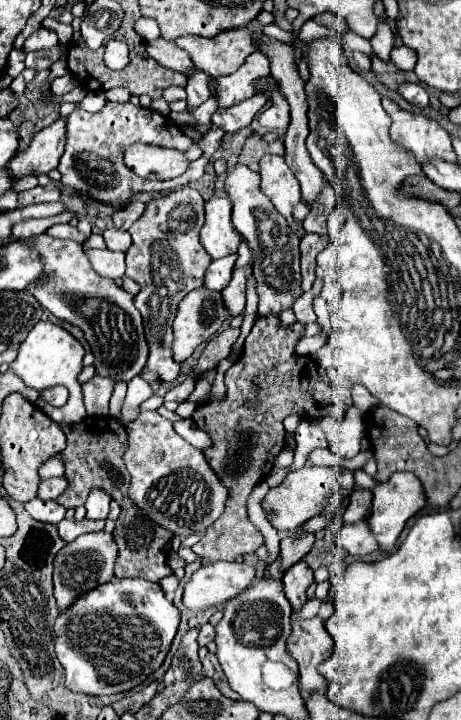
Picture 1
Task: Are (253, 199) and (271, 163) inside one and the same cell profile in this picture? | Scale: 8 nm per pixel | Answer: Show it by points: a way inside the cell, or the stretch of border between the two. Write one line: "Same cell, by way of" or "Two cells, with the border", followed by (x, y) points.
Two cells, with the border (259, 172), (261, 176), (260, 190), (272, 201), (273, 207), (276, 207), (276, 210), (286, 218), (293, 233), (301, 237)

